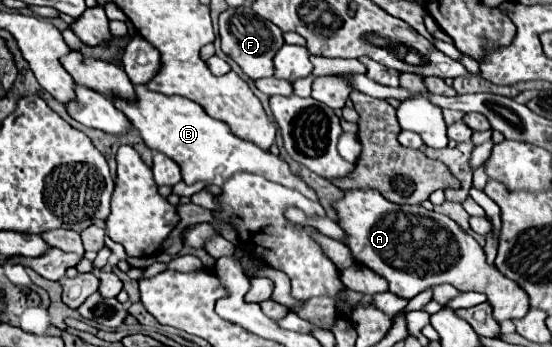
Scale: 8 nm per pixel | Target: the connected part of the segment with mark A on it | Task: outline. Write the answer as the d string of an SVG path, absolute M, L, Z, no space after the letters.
M347 190L341 200L333 202L333 210L337 212L337 224L345 232L343 242L355 262L383 276L389 292L411 300L427 288L451 284L461 292L485 292L497 322L517 320L529 312L529 296L519 284L481 260L483 256L475 256L479 262L469 258L475 248L463 250L463 242L473 242L475 238L463 232L449 216L429 212L423 206L391 204L377 190Z

